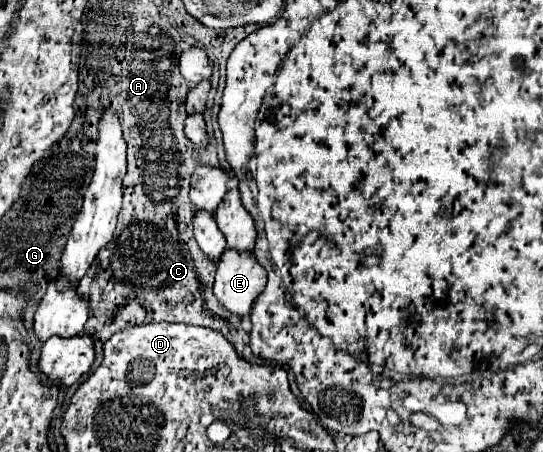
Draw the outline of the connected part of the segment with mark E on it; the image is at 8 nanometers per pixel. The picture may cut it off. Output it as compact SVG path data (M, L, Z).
M233 250L223 252L217 264L213 292L231 314L247 318L265 284L267 272L253 254Z

